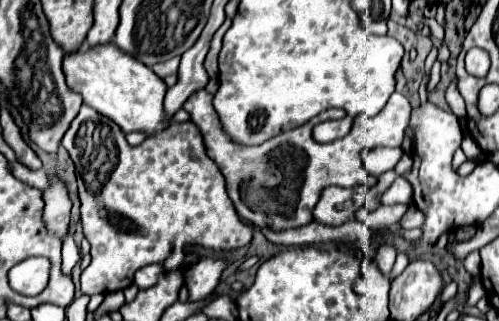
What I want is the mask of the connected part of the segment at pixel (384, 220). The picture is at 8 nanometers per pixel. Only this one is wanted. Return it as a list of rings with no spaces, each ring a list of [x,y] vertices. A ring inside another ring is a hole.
[[[390,205],[390,207],[378,207],[374,211],[362,207],[352,219],[366,223],[370,229],[382,229],[398,223],[398,219],[404,215],[408,205]]]

